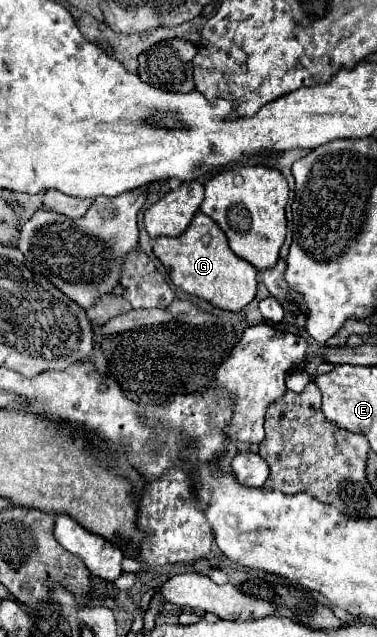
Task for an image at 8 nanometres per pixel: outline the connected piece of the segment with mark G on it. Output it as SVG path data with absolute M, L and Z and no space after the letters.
M201 211L195 213L189 229L179 237L157 237L153 253L167 267L171 281L179 289L221 309L239 311L257 293L257 269L231 251L225 233Z

